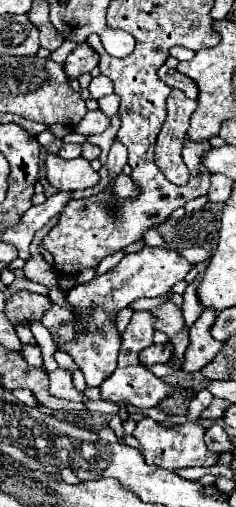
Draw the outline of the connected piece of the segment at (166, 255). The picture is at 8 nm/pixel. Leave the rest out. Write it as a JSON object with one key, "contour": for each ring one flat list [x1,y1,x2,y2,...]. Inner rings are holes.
{"contour":[[145,245,137,253,126,254,119,261,119,265,107,271,105,275,99,275,93,281,83,283,83,285,75,285,73,289,65,293,67,303,77,313,81,313,81,317,73,317,73,329,77,337,69,343,61,343,59,349,69,353,73,361,81,367,87,387,101,387,101,383,107,377,111,377,111,373,117,369,117,355,119,355,119,345,121,345,121,335,115,327,117,313,141,297,167,295,177,281,185,279,191,267,193,265,175,251],[81,321,85,325,85,331,81,331,79,327]]}

